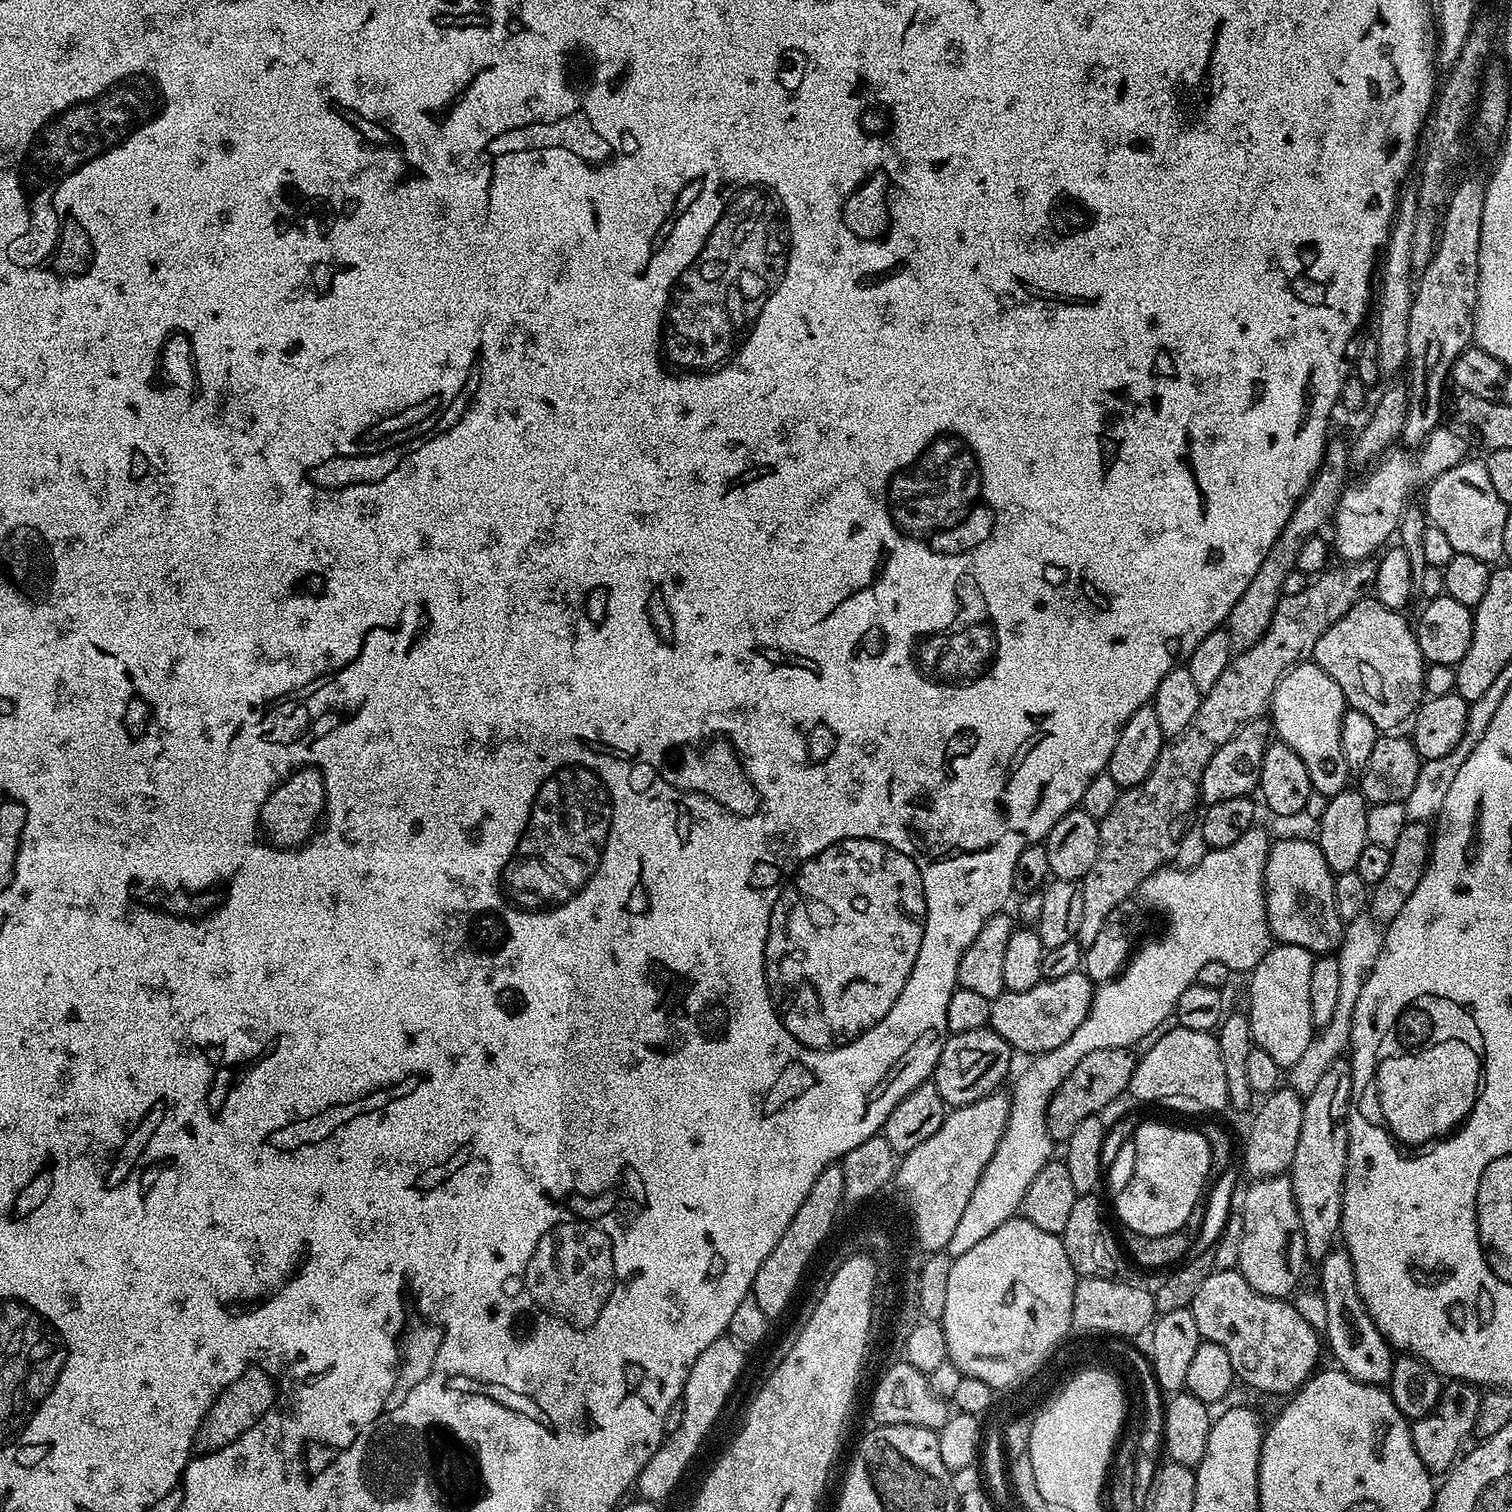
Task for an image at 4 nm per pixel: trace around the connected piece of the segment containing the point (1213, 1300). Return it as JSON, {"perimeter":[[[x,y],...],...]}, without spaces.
{"perimeter":[[[1236,1268],[1212,1271],[1206,1282],[1202,1282],[1198,1294],[1194,1294],[1191,1310],[1194,1322],[1198,1322],[1201,1341],[1209,1340],[1226,1350],[1227,1356],[1230,1357],[1230,1366],[1234,1366],[1239,1383],[1249,1384],[1250,1387],[1257,1388],[1260,1392],[1269,1392],[1272,1396],[1287,1397],[1297,1388],[1301,1388],[1308,1381],[1308,1377],[1317,1371],[1320,1348],[1322,1352],[1321,1333],[1292,1302],[1253,1292],[1246,1278]]]}

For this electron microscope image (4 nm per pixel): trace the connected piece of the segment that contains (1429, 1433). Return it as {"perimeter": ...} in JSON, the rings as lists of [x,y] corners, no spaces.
{"perimeter":[[[1454,1380],[1443,1385],[1440,1401],[1436,1403],[1436,1409],[1433,1412],[1411,1421],[1414,1450],[1418,1458],[1422,1460],[1422,1466],[1428,1468],[1429,1472],[1444,1474],[1456,1463],[1465,1447],[1464,1439],[1472,1436],[1472,1427],[1478,1416],[1480,1398],[1481,1393],[1477,1385],[1467,1384],[1465,1380]]]}

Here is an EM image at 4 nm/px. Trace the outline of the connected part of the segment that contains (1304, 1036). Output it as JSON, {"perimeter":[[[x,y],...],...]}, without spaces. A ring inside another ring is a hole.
{"perimeter":[[[1276,942],[1265,956],[1255,961],[1256,969],[1248,980],[1246,1015],[1252,1031],[1252,1043],[1266,1050],[1281,1070],[1296,1065],[1314,1035],[1310,1018],[1310,970],[1313,959],[1314,953],[1302,946]]]}

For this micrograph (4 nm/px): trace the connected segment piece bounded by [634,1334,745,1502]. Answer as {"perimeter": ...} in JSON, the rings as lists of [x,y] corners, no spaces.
{"perimeter":[[[719,1336],[702,1354],[698,1354],[698,1362],[690,1370],[686,1378],[682,1397],[682,1422],[671,1429],[661,1442],[659,1450],[646,1462],[644,1469],[638,1474],[634,1488],[639,1499],[661,1502],[676,1488],[676,1483],[684,1476],[684,1471],[692,1464],[692,1459],[700,1452],[704,1439],[712,1432],[720,1411],[728,1404],[740,1375],[744,1372],[745,1349],[737,1344],[731,1336]]]}

